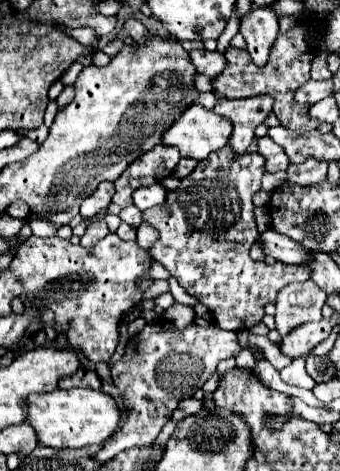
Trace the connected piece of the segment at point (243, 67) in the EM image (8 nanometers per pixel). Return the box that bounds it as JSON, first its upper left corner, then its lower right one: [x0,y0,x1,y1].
[212,16,318,136]

